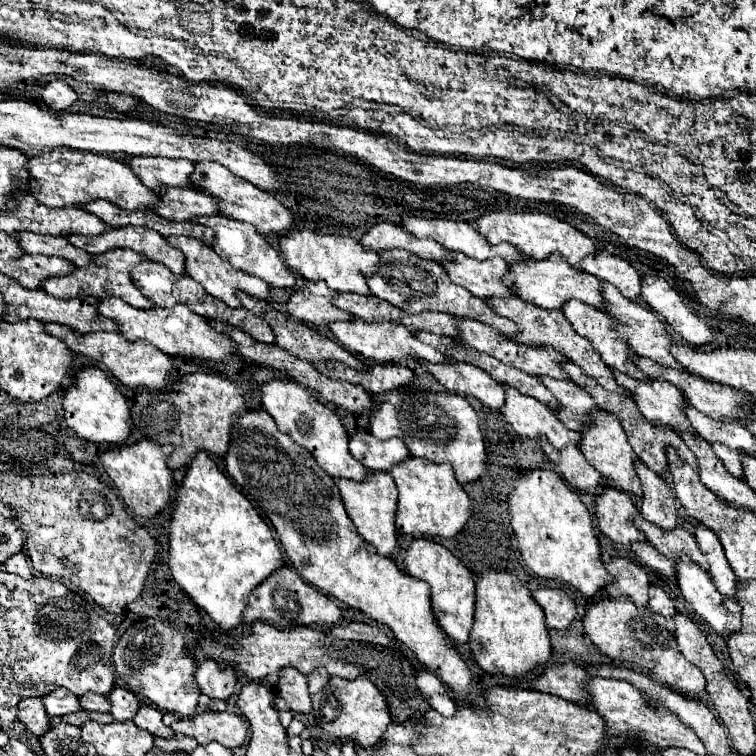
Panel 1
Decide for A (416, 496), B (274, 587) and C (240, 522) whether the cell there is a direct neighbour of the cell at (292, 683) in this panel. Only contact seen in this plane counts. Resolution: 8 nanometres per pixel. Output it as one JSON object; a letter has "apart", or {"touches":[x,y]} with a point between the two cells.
{"A":"apart","B":"apart","C":"apart"}

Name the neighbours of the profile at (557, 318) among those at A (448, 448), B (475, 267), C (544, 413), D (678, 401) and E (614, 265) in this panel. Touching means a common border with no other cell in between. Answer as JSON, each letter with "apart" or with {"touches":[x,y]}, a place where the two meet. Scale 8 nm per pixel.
{"A":"apart","B":{"touches":[501,297]},"C":"apart","D":{"touches":[619,383]},"E":"apart"}

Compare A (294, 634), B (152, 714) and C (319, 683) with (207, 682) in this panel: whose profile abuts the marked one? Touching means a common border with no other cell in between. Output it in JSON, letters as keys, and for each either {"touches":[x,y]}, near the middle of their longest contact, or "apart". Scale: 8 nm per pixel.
{"A":{"touches":[224,666]},"B":"apart","C":"apart"}

